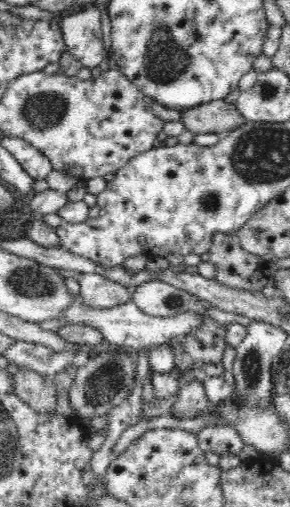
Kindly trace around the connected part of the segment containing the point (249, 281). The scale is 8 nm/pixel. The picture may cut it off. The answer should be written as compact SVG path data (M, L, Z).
M216 233L208 253L209 261L216 265L214 278L223 285L261 291L272 276L266 261L245 251L235 234Z

